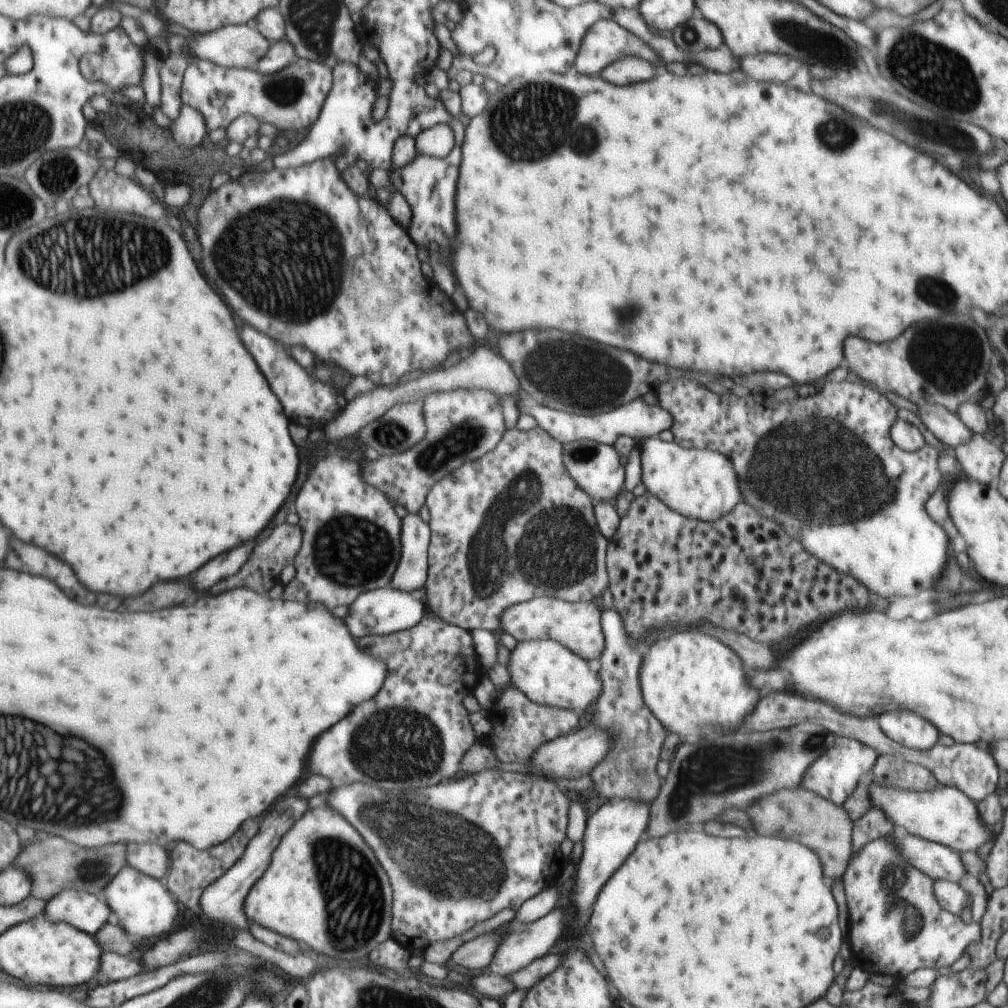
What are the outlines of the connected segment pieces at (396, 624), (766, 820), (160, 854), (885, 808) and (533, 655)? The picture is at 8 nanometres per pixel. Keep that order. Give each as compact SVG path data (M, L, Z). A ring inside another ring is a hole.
M386 587L359 594L348 607L348 614L343 618L343 623L347 624L347 629L355 639L368 635L389 635L412 628L422 620L425 612L426 604L422 603L422 600L416 600L414 594Z
M801 786L795 789L780 789L773 793L760 797L754 801L746 810L746 814L752 821L754 834L764 836L784 836L784 838L796 838L800 844L808 844L822 862L824 876L830 878L842 878L850 862L851 840L853 822L846 810L841 805L822 798L815 792L803 789Z
M127 843L127 865L156 880L166 878L169 871L169 849L156 843Z
M876 783L870 784L867 789L872 808L883 811L893 827L902 826L908 834L947 846L956 852L977 852L977 848L987 843L992 833L995 834L991 827L981 821L976 802L960 789L945 786L940 790L910 791Z
M522 641L510 651L510 684L532 702L542 706L572 709L581 714L595 702L601 691L598 672L592 672L588 661L570 652L556 641Z

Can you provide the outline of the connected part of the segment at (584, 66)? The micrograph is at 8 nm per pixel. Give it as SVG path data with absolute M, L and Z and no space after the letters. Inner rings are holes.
M610 18L598 19L584 34L584 38L580 43L575 58L575 67L579 73L596 76L614 61L626 58L630 55L636 55L653 63L661 62L661 59L651 49L650 45L646 45L635 35L632 35L629 30L622 28L617 22Z

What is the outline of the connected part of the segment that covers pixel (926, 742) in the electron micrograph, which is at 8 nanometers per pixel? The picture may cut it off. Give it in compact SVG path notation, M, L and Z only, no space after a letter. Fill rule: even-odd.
M888 712L878 718L882 732L909 749L927 751L938 742L938 730L912 712Z

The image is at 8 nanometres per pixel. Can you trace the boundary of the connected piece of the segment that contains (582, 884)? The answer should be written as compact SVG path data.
M634 800L608 801L588 816L586 834L582 840L582 858L578 862L576 882L572 888L572 906L576 916L590 918L590 906L594 904L604 882L620 868L620 864L634 852L638 840L644 838L649 825L649 806Z

